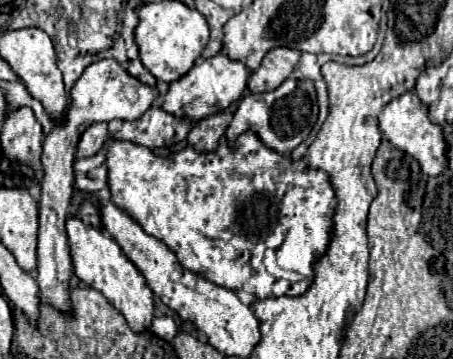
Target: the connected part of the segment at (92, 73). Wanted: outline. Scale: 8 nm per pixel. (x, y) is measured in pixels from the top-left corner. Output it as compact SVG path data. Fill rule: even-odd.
M100 60L90 64L82 76L76 80L70 92L70 106L64 112L62 126L52 126L50 134L44 140L44 152L42 152L42 166L44 166L44 178L42 178L42 196L40 196L40 232L38 232L38 286L40 286L40 298L50 304L52 308L60 310L62 314L72 312L72 300L70 300L70 276L72 276L72 260L68 250L68 238L66 238L66 216L70 210L70 196L72 196L72 164L76 160L76 144L80 134L94 122L110 122L114 118L120 120L138 120L154 102L158 96L156 88L150 88L130 76L116 60ZM134 88L138 96L128 94L128 90Z

